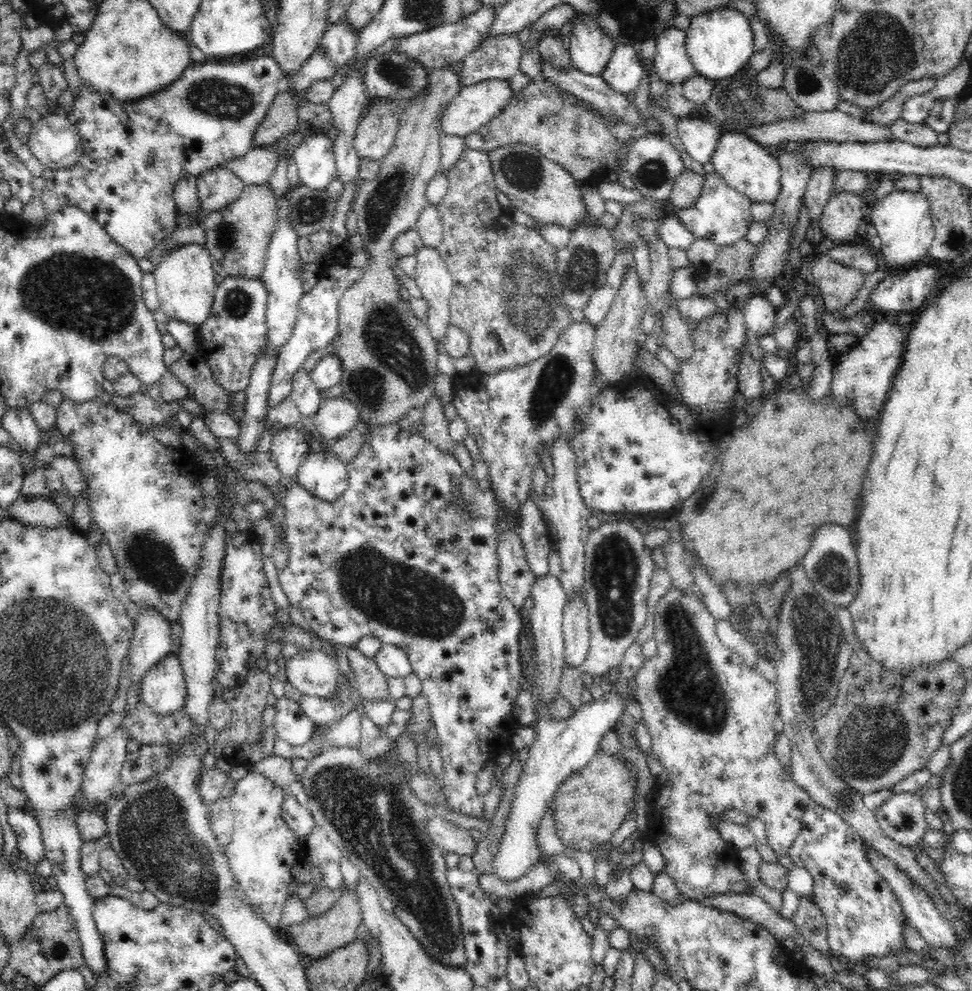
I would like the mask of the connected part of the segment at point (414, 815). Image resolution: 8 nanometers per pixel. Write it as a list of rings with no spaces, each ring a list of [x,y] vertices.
[[[422,694],[415,696],[409,711],[412,719],[405,724],[403,735],[395,741],[393,749],[383,759],[370,761],[352,747],[330,747],[308,760],[301,783],[309,800],[307,807],[315,826],[322,829],[330,842],[336,844],[352,864],[360,869],[361,876],[371,883],[381,899],[386,898],[394,904],[394,916],[402,921],[412,937],[420,942],[436,962],[465,968],[467,951],[460,923],[461,913],[447,880],[450,869],[440,847],[424,831],[426,820],[431,815],[430,809],[410,789],[410,778],[419,770],[418,746],[413,736],[416,732],[427,733],[433,723],[428,699]]]

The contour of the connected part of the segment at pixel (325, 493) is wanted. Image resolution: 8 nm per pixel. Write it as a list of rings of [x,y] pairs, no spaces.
[[[313,449],[302,462],[295,482],[316,498],[332,502],[344,494],[347,478],[346,463],[328,451]]]

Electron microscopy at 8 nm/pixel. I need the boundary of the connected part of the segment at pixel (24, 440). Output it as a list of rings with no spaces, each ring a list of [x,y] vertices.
[[[30,408],[5,412],[1,423],[8,434],[20,444],[24,452],[34,456],[42,443],[43,431],[38,428]]]

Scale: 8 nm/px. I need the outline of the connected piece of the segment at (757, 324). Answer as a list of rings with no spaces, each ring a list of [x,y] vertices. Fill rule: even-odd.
[[[762,293],[748,297],[741,308],[741,313],[745,326],[756,333],[758,338],[767,336],[764,334],[767,334],[766,332],[772,328],[776,315],[770,299]]]

